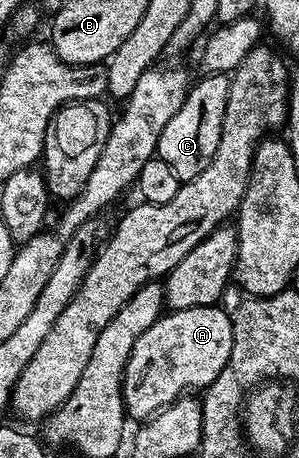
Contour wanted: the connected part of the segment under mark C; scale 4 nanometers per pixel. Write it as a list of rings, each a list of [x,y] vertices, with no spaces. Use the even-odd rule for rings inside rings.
[[[207,74],[199,83],[187,91],[187,99],[181,104],[177,116],[165,124],[159,137],[157,157],[165,160],[173,172],[177,172],[180,183],[201,176],[217,152],[217,140],[221,140],[221,124],[225,120],[225,104],[229,96],[229,78],[226,74]]]

